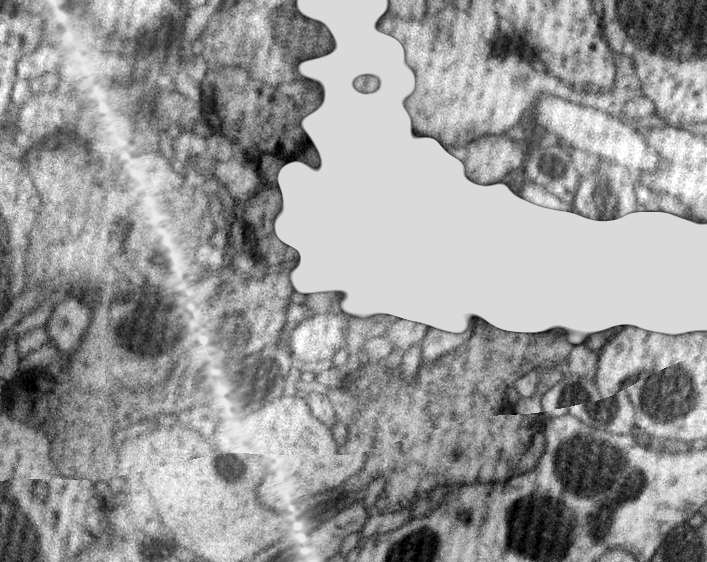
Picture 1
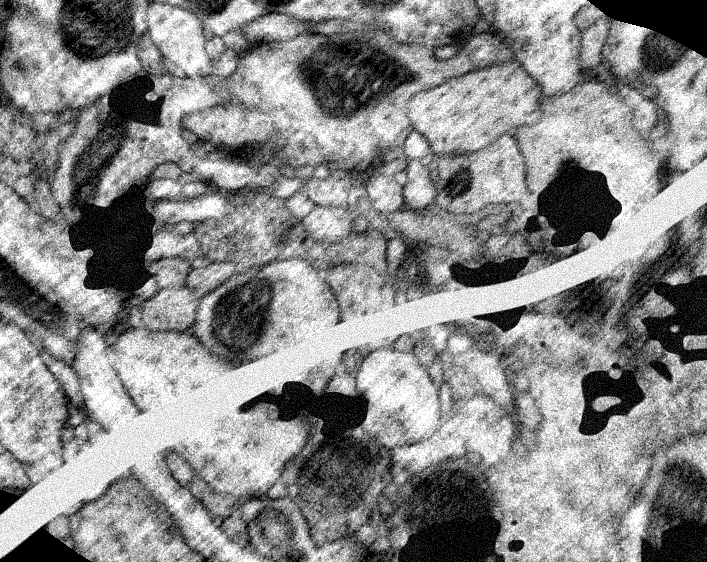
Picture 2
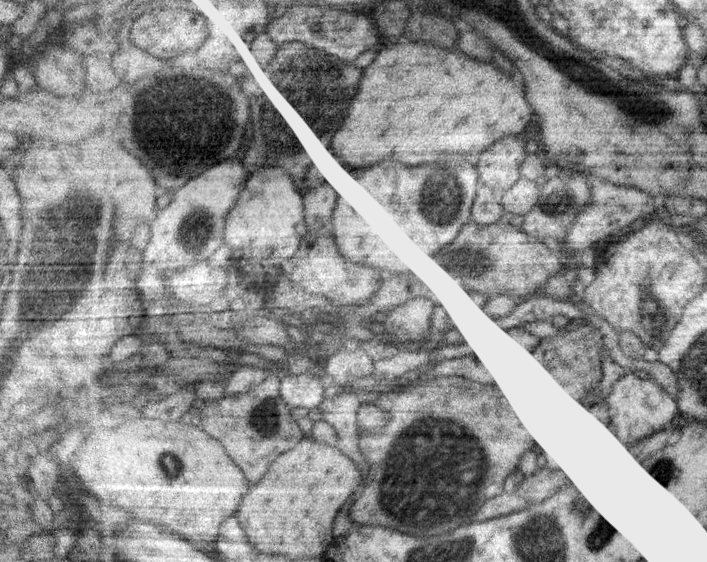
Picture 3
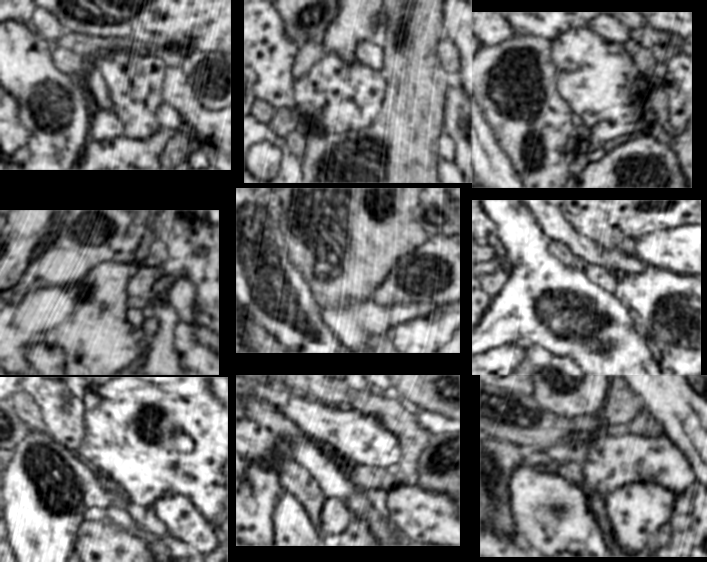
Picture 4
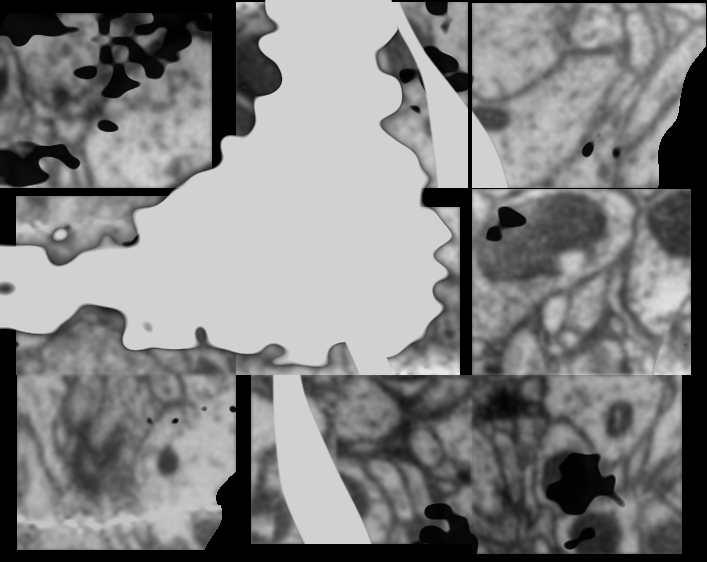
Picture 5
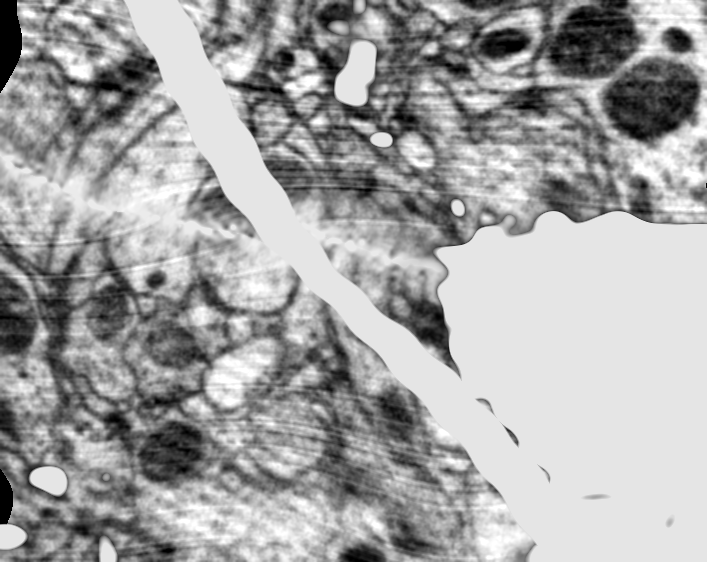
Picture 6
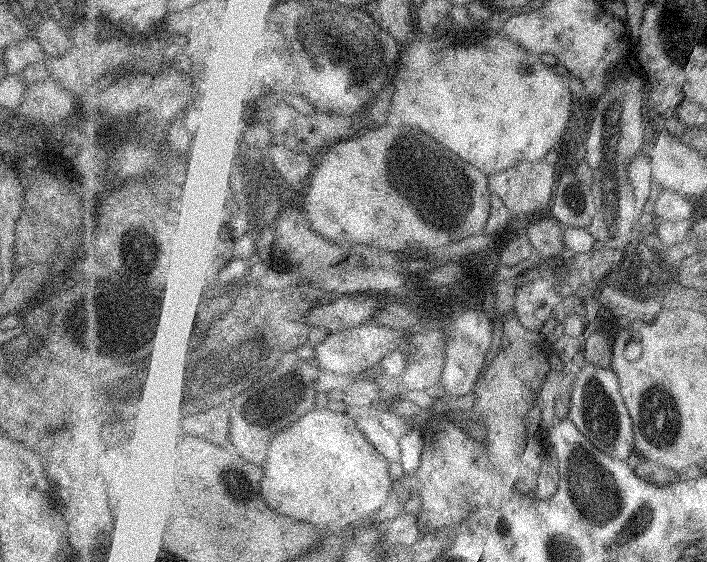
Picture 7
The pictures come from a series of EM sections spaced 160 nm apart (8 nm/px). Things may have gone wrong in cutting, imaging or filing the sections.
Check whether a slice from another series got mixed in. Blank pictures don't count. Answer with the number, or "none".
4

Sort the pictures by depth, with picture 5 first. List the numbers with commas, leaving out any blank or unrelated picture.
5, 7, 1, 6, 2, 3

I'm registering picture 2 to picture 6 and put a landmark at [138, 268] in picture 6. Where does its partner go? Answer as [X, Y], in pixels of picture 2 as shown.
[251, 475]

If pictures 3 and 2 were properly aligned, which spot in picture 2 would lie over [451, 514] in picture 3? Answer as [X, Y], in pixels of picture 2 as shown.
[339, 34]

